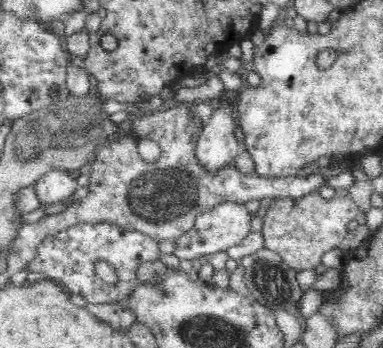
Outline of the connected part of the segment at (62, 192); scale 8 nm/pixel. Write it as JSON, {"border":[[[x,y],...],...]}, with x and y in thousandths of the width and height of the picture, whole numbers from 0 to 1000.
{"border":[[[151,480],[120,491],[91,534],[115,575],[115,595],[125,601],[138,586],[162,583],[188,566],[209,537],[188,489]]]}

